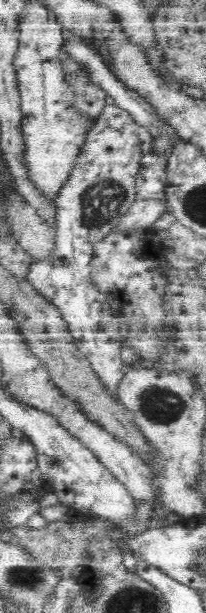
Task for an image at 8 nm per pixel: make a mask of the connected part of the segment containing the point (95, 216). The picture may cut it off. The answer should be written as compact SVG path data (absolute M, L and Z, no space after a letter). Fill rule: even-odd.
M113 102L106 104L84 135L72 169L54 197L58 212L57 258L55 262L34 263L27 277L28 282L40 290L42 296L50 298L61 312L77 350L92 366L106 392L118 402L117 391L126 371L118 341L119 319L88 280L88 263L94 244L115 229L138 198L134 183L140 159L150 154L150 141L150 130L140 125L129 111Z

